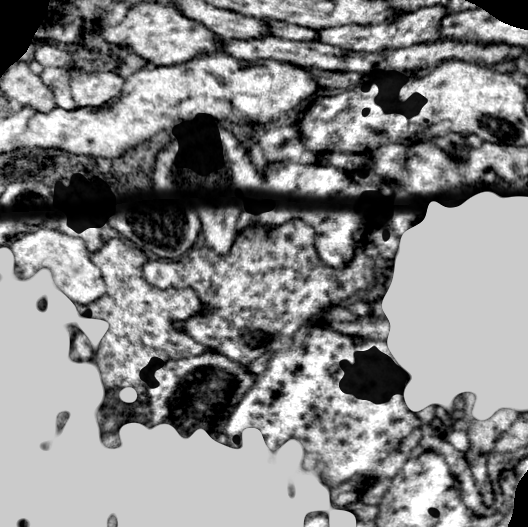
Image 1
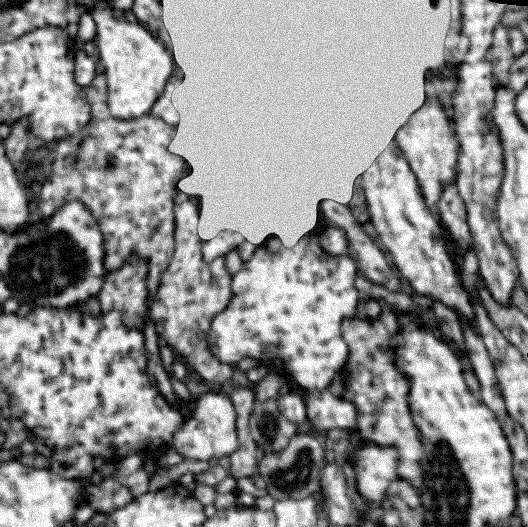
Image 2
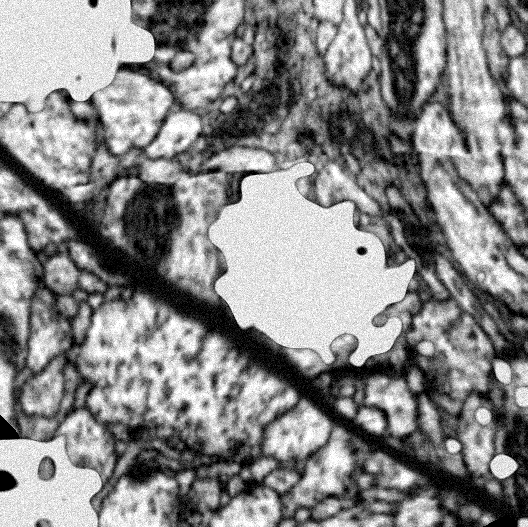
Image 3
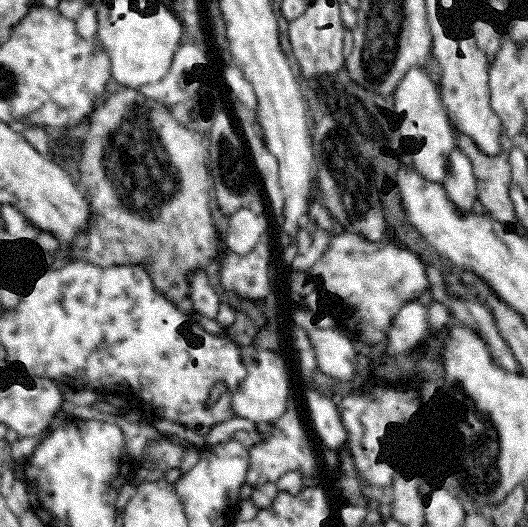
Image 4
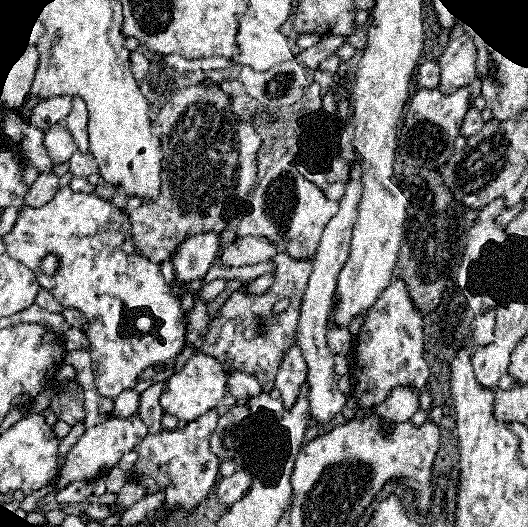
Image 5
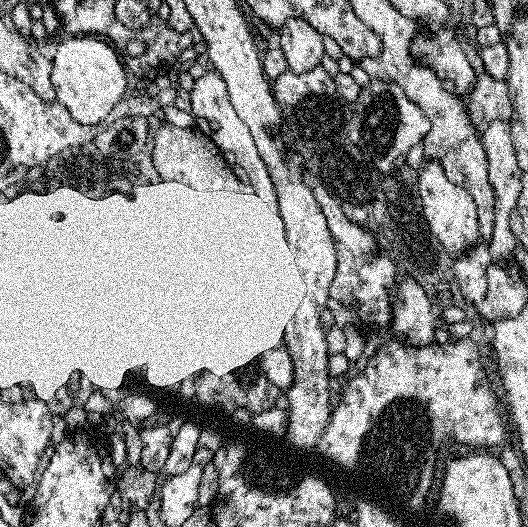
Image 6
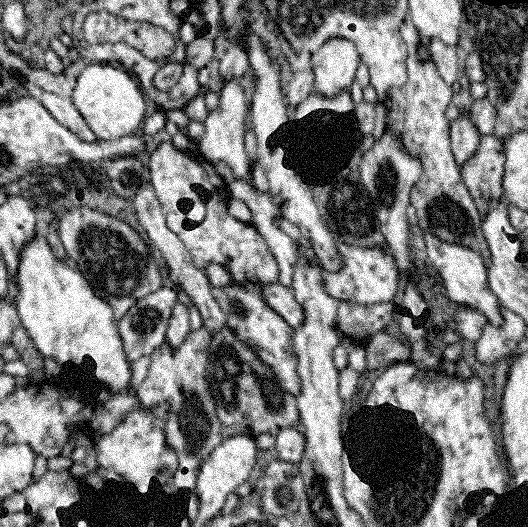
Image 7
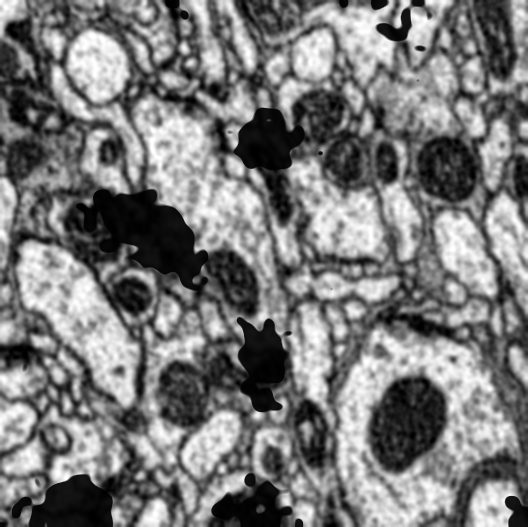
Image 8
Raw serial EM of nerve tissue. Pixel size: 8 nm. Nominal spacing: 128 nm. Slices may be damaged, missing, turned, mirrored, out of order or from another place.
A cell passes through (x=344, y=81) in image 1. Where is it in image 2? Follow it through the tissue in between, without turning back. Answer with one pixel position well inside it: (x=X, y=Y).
(x=450, y=326)

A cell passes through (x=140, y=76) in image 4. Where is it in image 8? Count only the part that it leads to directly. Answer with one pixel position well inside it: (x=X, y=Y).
(x=100, y=67)

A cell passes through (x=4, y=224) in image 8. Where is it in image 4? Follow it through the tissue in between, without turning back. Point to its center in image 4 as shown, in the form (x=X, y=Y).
(x=36, y=136)

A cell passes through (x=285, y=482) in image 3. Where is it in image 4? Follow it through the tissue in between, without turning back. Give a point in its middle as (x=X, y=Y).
(x=248, y=439)

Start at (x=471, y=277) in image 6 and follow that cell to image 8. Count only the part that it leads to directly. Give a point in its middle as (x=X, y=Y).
(x=456, y=293)

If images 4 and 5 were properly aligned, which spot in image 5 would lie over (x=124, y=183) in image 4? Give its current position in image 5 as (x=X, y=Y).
(x=192, y=146)

